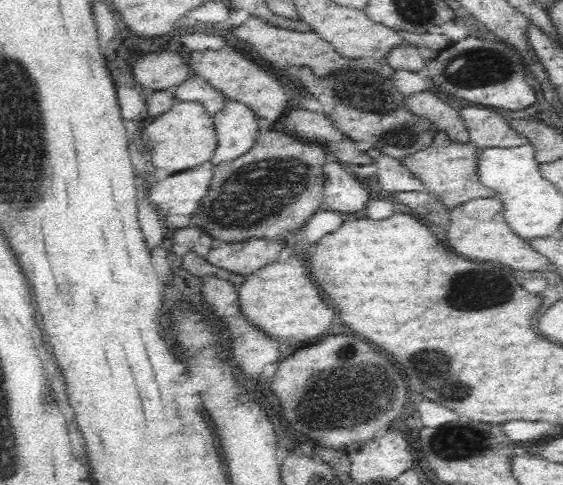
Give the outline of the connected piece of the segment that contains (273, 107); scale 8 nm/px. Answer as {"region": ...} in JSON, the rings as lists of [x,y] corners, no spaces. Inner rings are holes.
{"region":[[[224,45],[220,50],[196,50],[188,56],[188,63],[198,75],[204,75],[212,85],[226,93],[228,99],[238,99],[250,103],[256,109],[256,115],[267,119],[270,123],[276,122],[290,106],[299,106],[296,92],[286,90],[284,82],[280,82],[272,72],[258,66],[252,58],[244,56],[232,46]]]}

